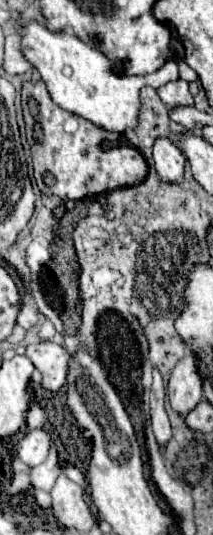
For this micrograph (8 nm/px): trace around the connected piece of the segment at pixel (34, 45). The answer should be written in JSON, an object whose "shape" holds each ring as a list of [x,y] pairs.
{"shape":[[[31,21],[27,27],[23,27],[23,55],[33,63],[33,67],[39,71],[43,83],[47,85],[47,91],[51,99],[63,107],[65,111],[71,111],[79,117],[89,119],[93,125],[113,131],[119,135],[125,135],[125,131],[135,129],[139,125],[139,89],[143,85],[159,87],[167,83],[169,79],[177,79],[177,63],[171,59],[165,63],[163,69],[159,69],[153,75],[147,77],[133,77],[117,73],[111,65],[111,61],[95,47],[83,43],[73,33],[61,31],[53,33],[47,27]]]}

